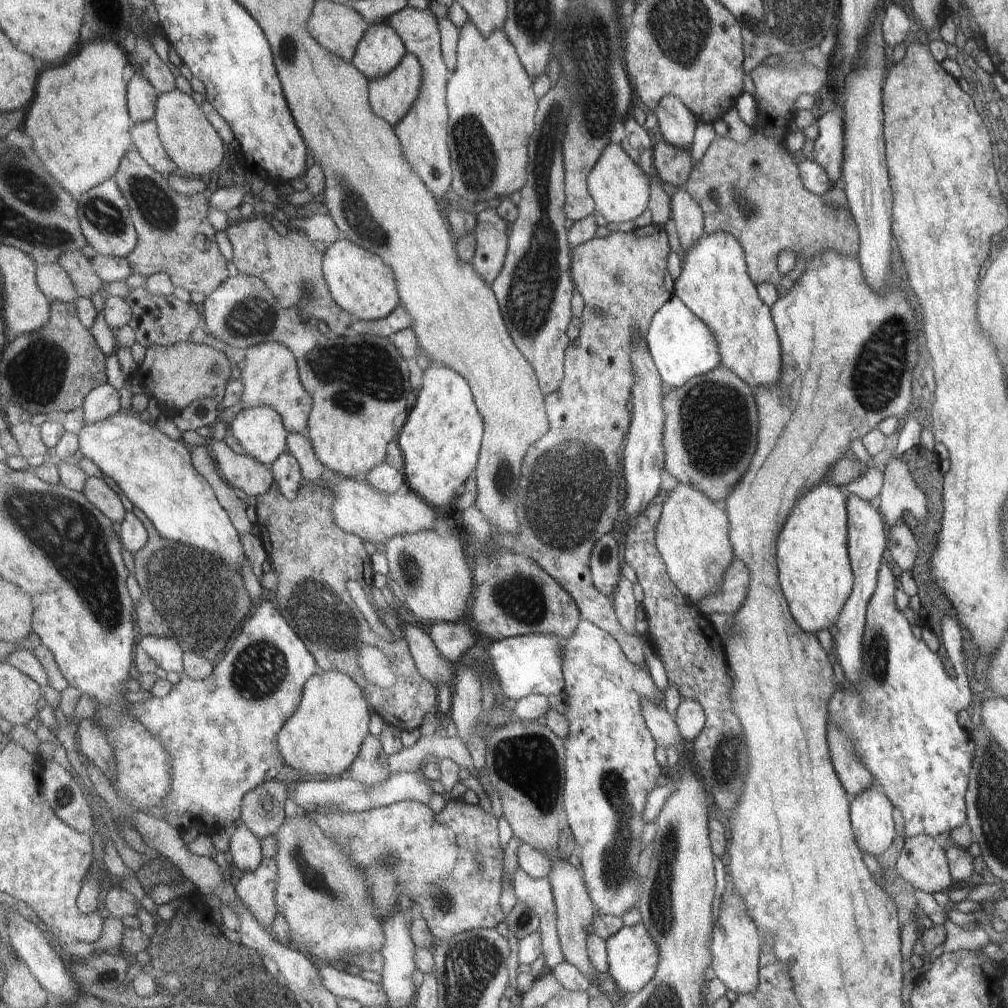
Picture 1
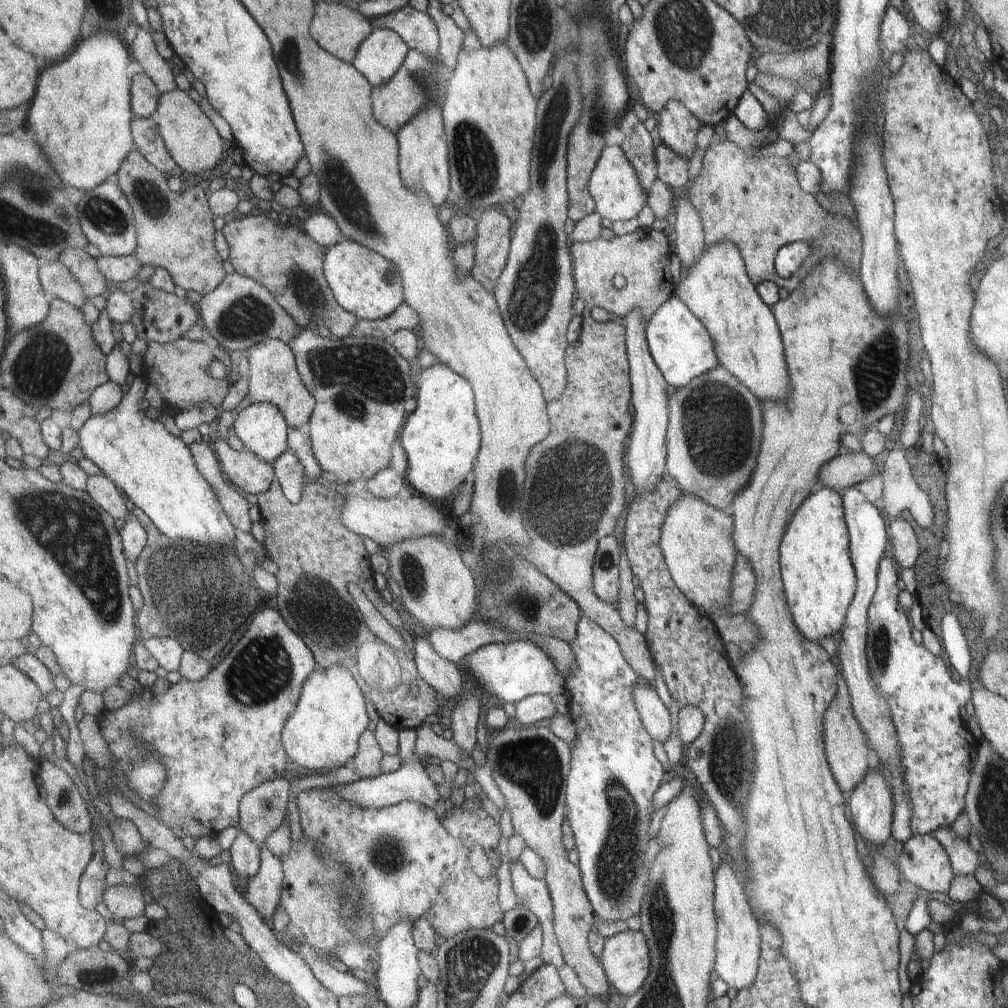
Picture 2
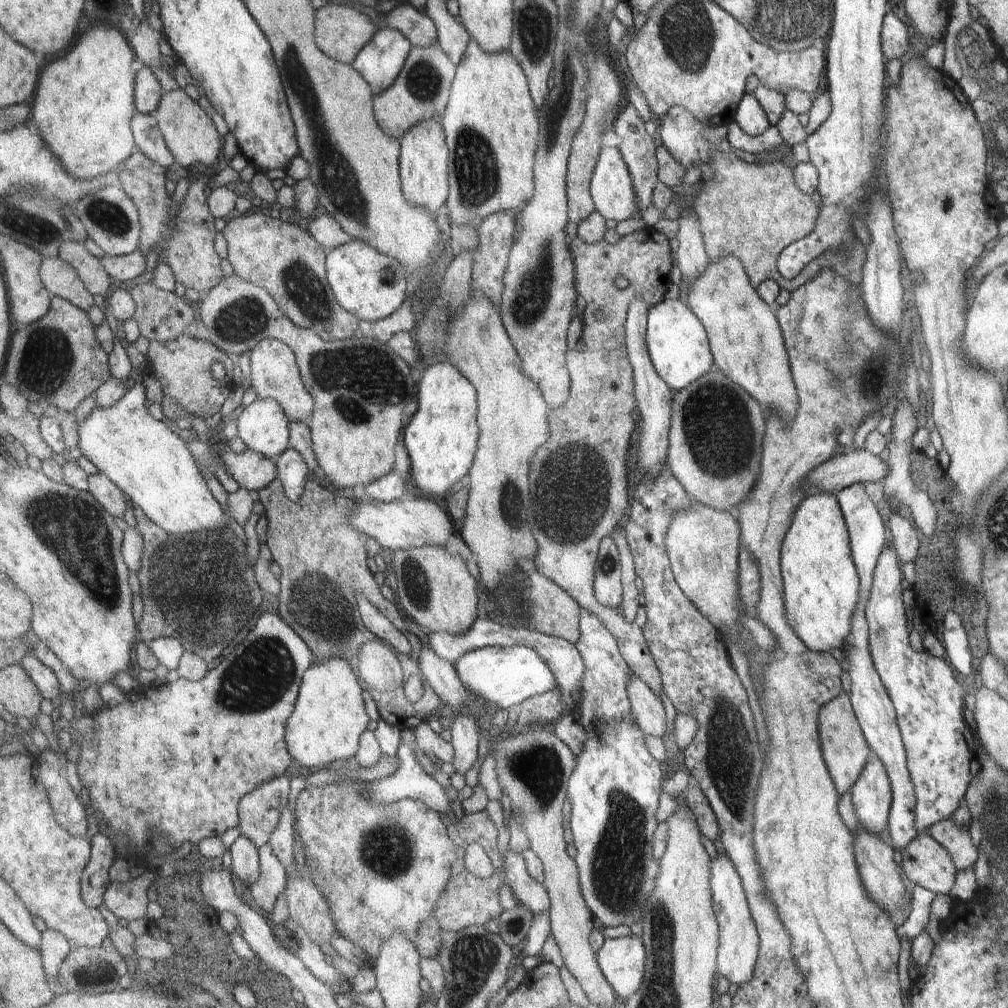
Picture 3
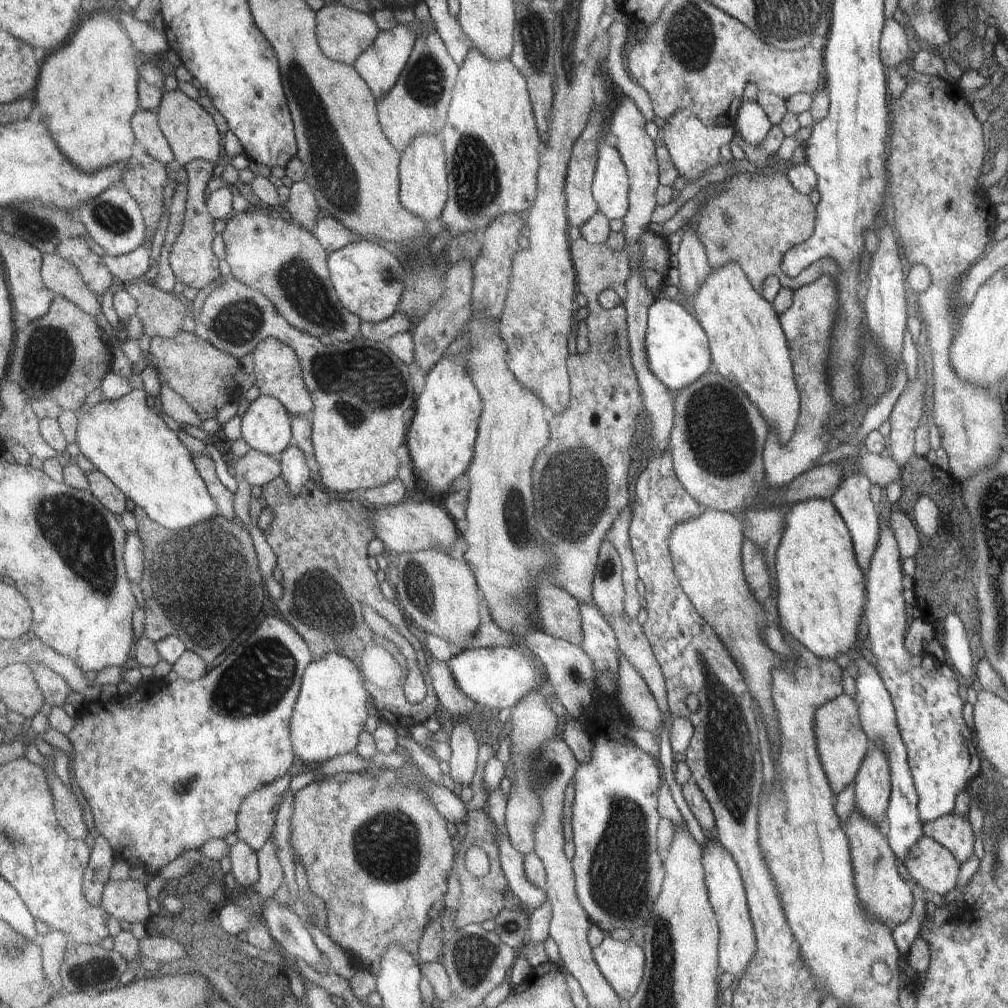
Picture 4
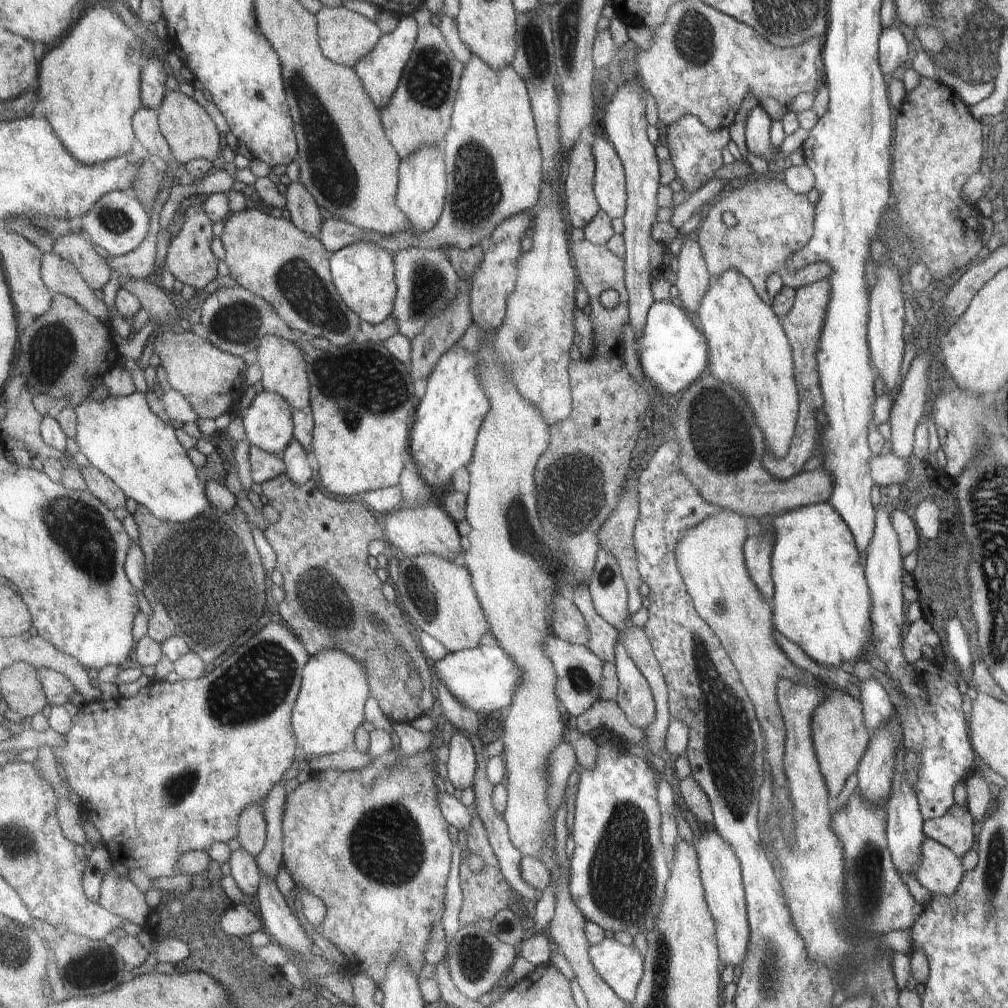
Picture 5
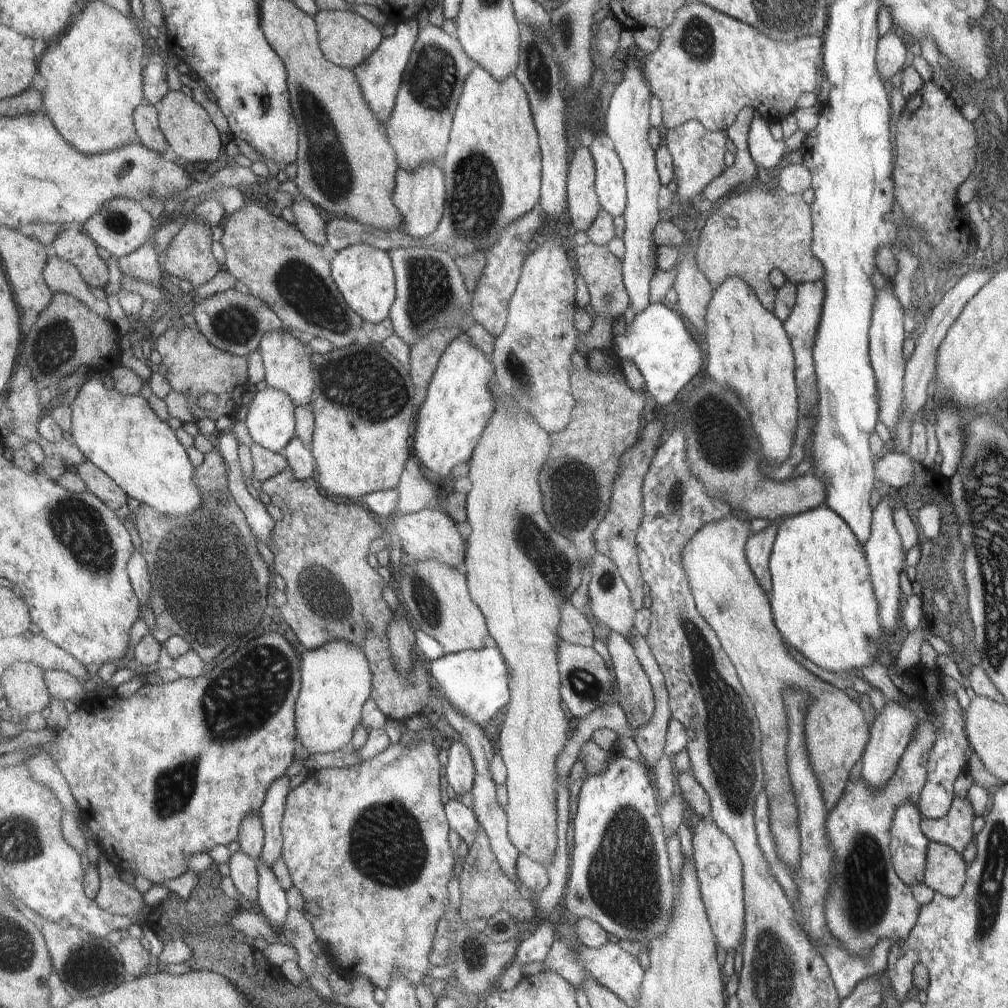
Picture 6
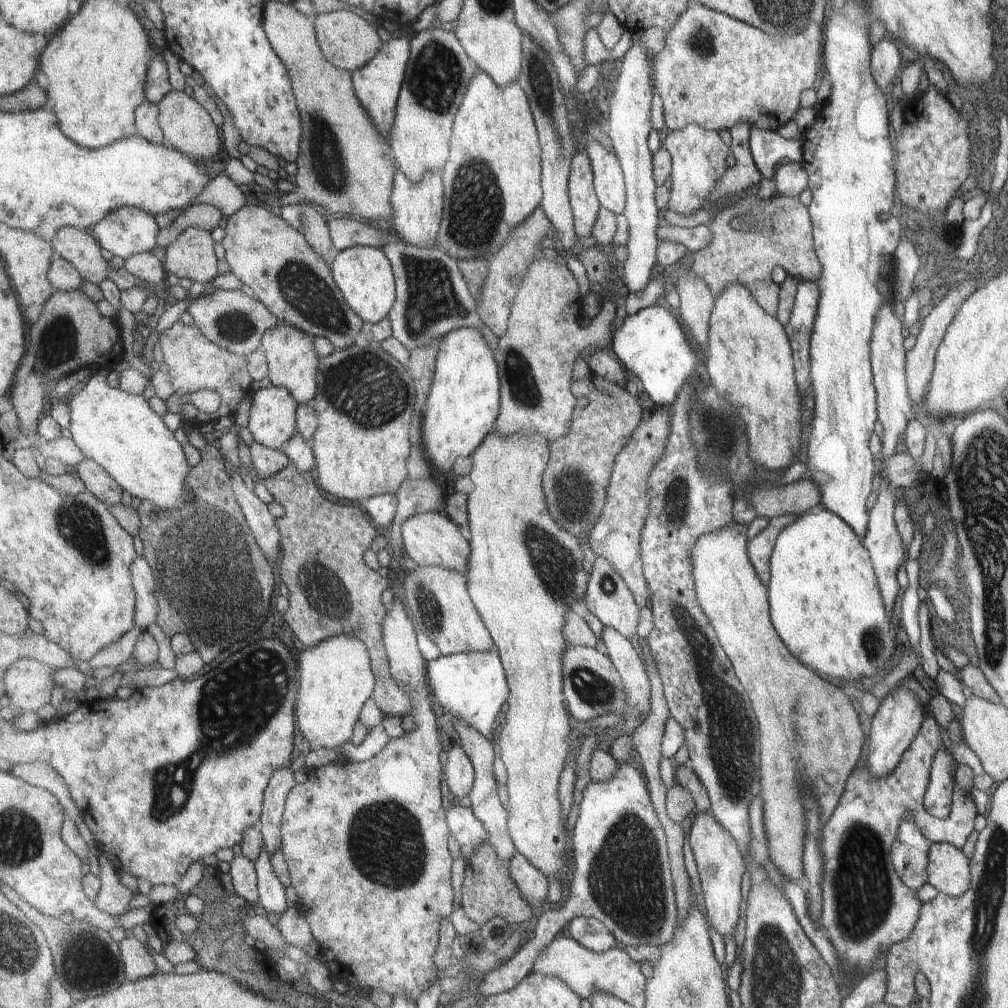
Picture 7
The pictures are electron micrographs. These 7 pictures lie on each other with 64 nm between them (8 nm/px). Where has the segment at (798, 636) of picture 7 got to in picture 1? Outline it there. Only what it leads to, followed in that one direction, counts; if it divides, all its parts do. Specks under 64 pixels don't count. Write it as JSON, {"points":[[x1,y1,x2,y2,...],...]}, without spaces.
{"points":[[821,482,802,493,789,511,782,529,775,539,775,562,781,592,793,620,803,632,814,634,819,630,832,632,844,602,851,594,853,575,849,564,846,535,846,491,837,485]]}

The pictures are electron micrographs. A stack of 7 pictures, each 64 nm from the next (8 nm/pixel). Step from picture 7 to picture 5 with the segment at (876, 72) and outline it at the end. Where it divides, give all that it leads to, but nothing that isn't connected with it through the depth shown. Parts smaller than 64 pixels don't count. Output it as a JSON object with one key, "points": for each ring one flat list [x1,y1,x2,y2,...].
{"points":[[894,26,883,29,878,36,877,62,886,79,891,76,895,68,901,64,908,64,907,43,901,32]]}

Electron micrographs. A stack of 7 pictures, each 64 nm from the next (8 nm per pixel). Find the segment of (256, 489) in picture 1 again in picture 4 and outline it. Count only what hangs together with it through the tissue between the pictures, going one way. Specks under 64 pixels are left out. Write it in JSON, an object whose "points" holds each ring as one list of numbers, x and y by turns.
{"points":[[251,448,241,460,233,458,232,461,235,476,245,477,251,486,263,488,282,476,282,466,278,457,265,454,265,451]]}

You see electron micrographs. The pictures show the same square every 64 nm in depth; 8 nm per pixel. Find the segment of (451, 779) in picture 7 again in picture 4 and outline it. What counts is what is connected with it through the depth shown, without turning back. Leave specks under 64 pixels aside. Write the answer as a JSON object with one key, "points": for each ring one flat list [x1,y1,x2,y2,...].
{"points":[[467,721,457,722,449,740,452,748,450,778,454,782,471,784,477,772,479,760,479,744,473,736,473,725]]}

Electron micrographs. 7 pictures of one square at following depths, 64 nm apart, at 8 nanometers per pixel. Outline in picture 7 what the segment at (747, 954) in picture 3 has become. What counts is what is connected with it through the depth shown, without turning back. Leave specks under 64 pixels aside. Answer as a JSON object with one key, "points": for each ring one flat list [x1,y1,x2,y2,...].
{"points":[[697,812,693,817,689,840,698,866,701,880,701,893,708,921,713,930,723,938,733,938,735,922,739,918,739,902,741,898,741,874,743,874,743,858,741,850,733,842,727,830,721,828,717,818,710,812]]}

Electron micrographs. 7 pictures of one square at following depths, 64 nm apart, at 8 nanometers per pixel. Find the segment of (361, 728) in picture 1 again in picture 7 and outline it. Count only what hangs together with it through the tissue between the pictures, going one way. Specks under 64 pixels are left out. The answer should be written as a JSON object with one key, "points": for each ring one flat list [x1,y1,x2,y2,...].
{"points":[[333,636,319,646,300,652,301,696,297,706,297,724,301,733,315,748,337,750,352,742,362,711,376,691,376,675,372,670,367,646,357,636]]}

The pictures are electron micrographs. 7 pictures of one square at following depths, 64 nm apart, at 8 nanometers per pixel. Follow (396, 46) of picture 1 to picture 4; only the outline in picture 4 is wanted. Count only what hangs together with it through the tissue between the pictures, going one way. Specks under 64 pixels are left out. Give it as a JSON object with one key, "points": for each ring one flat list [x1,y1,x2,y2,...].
{"points":[[397,25,392,29,381,31,373,46,367,49,355,64,355,70,368,82,369,88,377,101,381,101,395,88,412,56,416,44,416,32,411,25]]}

